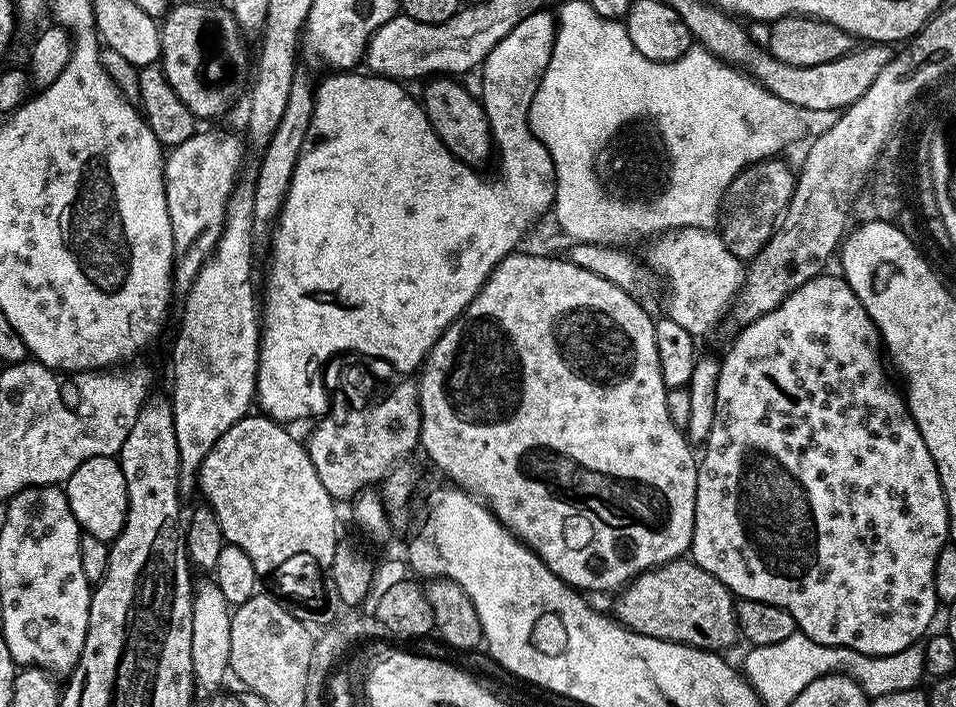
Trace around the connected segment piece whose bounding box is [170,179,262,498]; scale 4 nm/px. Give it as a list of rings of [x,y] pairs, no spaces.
[[[241,179],[228,198],[224,229],[216,248],[200,273],[186,290],[184,313],[180,316],[180,333],[172,344],[172,413],[174,414],[174,438],[178,442],[180,459],[180,494],[188,498],[198,488],[200,467],[210,454],[214,442],[234,426],[242,417],[249,415],[256,398],[256,371],[260,357],[261,317],[258,315],[258,292],[252,289],[252,219],[254,218],[254,183]]]

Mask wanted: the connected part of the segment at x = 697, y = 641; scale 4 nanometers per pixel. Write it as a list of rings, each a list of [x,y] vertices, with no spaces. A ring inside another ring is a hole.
[[[691,559],[672,560],[635,576],[616,598],[615,619],[631,632],[709,650],[725,650],[738,640],[732,591]]]

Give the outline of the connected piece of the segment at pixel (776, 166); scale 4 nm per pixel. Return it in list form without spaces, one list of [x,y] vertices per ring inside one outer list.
[[[769,158],[748,165],[724,192],[718,231],[726,248],[741,262],[747,262],[762,250],[788,207],[795,188],[795,173],[780,158]]]

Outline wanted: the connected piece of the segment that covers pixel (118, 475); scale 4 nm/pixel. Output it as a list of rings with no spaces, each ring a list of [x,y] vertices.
[[[95,456],[82,462],[82,466],[78,466],[78,470],[68,476],[66,491],[70,510],[81,529],[99,540],[115,540],[124,528],[128,513],[126,478],[122,474],[119,459],[116,456]]]

